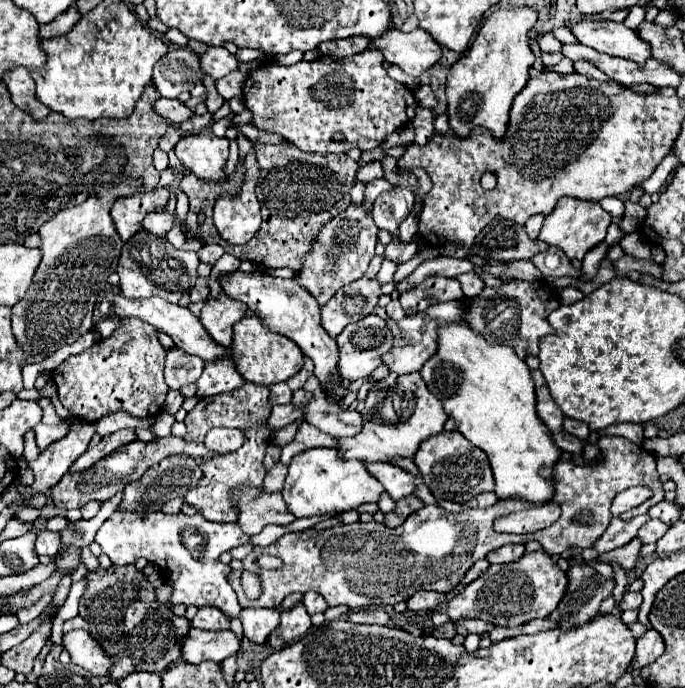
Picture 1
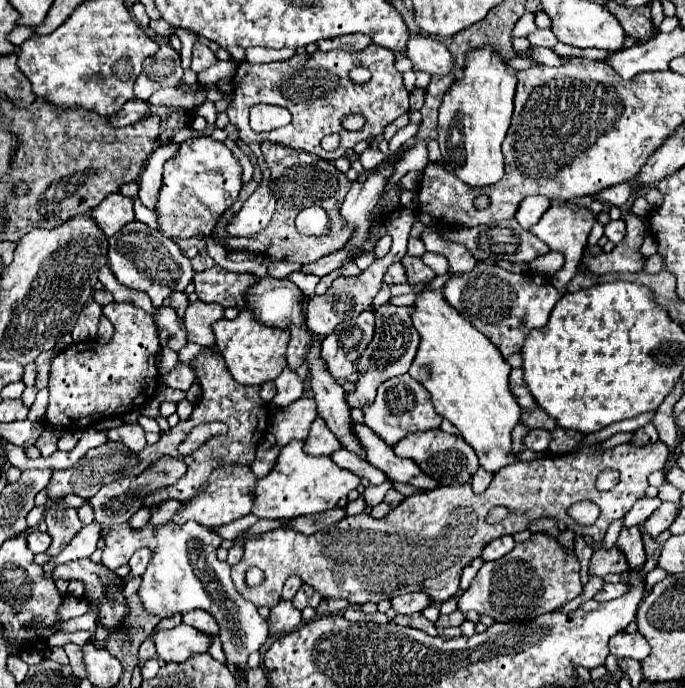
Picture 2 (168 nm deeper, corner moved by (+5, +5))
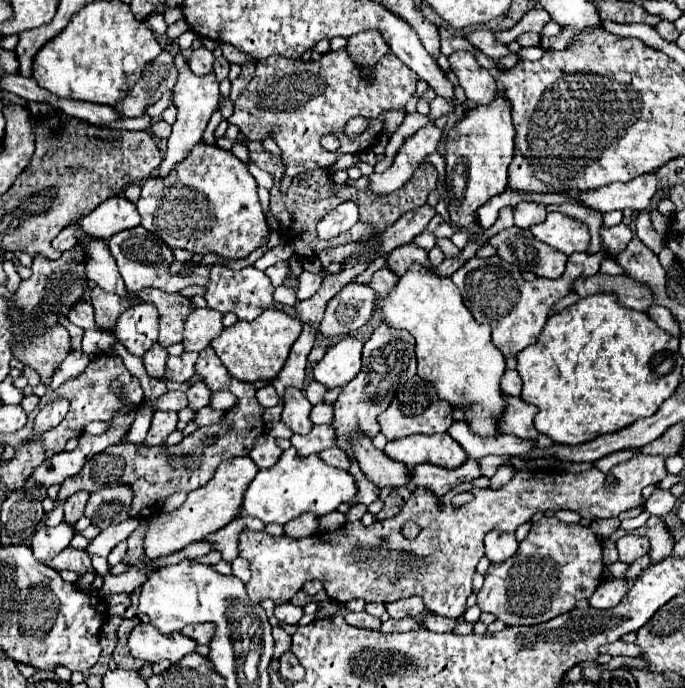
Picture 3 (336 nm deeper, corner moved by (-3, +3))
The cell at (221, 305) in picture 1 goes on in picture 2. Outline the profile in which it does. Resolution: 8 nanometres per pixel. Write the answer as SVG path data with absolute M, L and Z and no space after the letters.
M192 302L184 314L184 326L188 332L188 342L200 346L214 346L214 332L212 322L224 316L224 308L206 302Z

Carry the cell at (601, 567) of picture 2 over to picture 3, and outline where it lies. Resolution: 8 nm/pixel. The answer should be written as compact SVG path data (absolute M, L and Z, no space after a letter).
M632 534L620 538L616 542L616 546L618 546L618 554L620 554L618 560L626 562L626 564L638 560L640 556L644 556L648 552L648 540L640 538L640 536L632 536Z

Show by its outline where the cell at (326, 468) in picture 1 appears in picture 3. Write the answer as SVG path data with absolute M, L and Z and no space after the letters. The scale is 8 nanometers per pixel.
M290 446L282 452L282 458L272 468L260 470L256 478L250 482L244 496L244 512L254 518L260 518L264 524L286 524L304 512L316 516L330 514L342 502L352 500L356 494L358 488L350 472L328 466L318 454L312 454L308 458L298 456L298 452Z

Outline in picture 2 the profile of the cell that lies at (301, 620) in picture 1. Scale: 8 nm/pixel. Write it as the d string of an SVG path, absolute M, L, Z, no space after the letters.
M278 602L268 616L268 628L270 628L270 636L284 636L292 630L296 630L300 626L300 610L296 610L292 606L292 602Z

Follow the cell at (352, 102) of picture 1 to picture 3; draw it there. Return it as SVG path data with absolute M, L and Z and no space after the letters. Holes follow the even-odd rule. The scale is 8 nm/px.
M344 50L328 52L318 62L270 56L266 60L256 62L254 78L234 102L234 114L228 118L228 122L238 126L242 136L246 136L248 140L262 140L270 130L276 130L274 140L282 152L280 156L286 168L280 180L280 192L286 194L292 176L320 166L328 168L340 158L338 152L326 152L320 146L322 136L338 136L342 144L342 154L368 150L384 126L378 116L388 110L402 110L416 94L416 82L418 76L406 64L402 64L402 60L392 56L392 52L382 56L382 60L376 64L372 86L364 84L354 62ZM352 116L366 116L372 122L364 134L356 138L346 138L344 124Z

